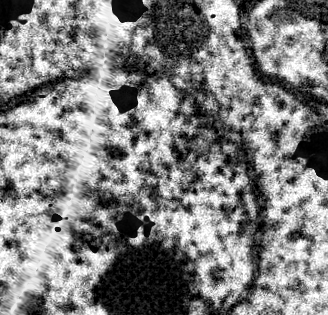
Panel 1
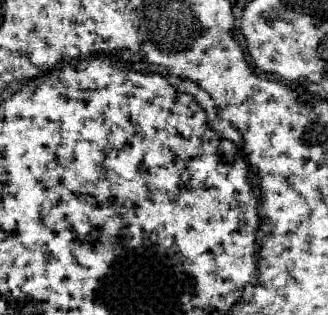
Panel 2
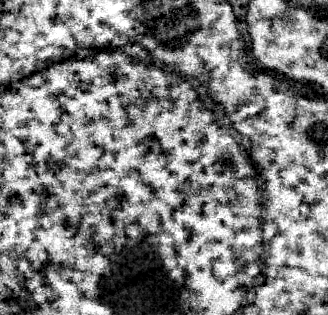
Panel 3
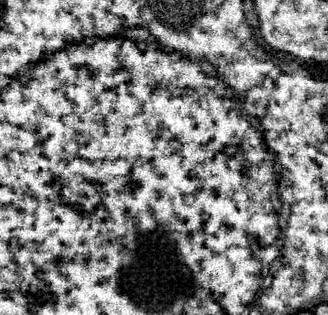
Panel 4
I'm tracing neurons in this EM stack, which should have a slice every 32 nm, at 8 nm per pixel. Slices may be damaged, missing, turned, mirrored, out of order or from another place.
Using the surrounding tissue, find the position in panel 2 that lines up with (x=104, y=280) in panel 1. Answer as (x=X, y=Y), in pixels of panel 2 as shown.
(x=103, y=281)

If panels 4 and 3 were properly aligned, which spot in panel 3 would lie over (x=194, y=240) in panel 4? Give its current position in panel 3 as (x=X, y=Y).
(x=178, y=254)

